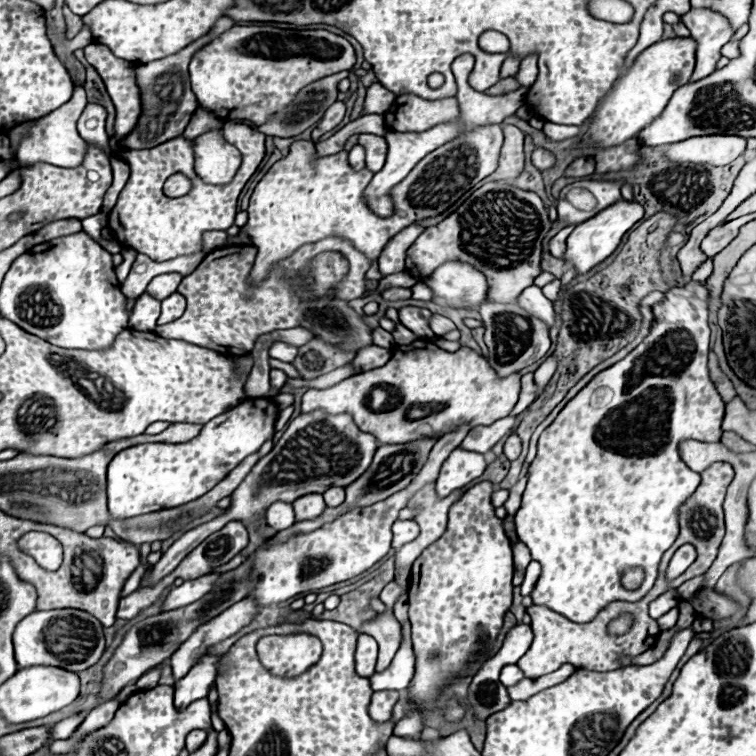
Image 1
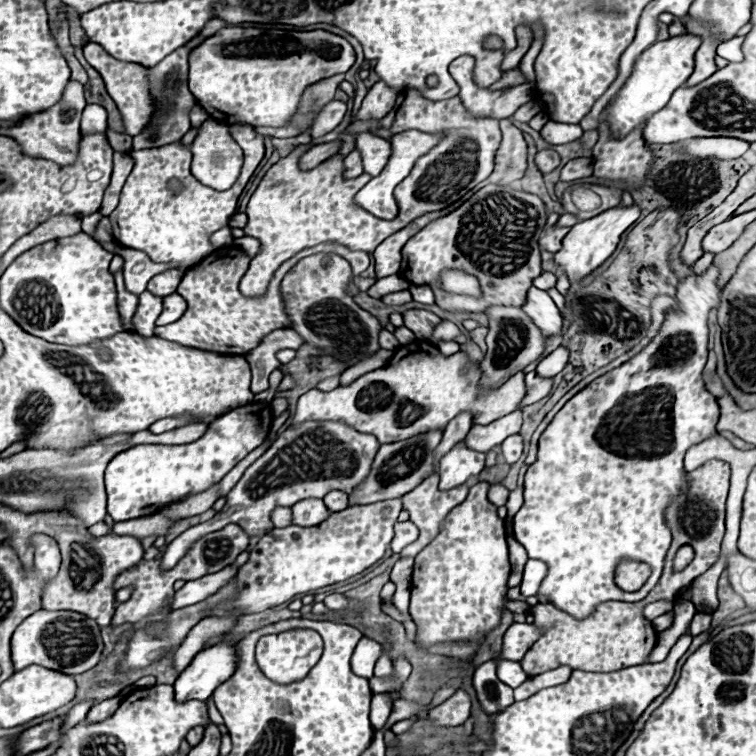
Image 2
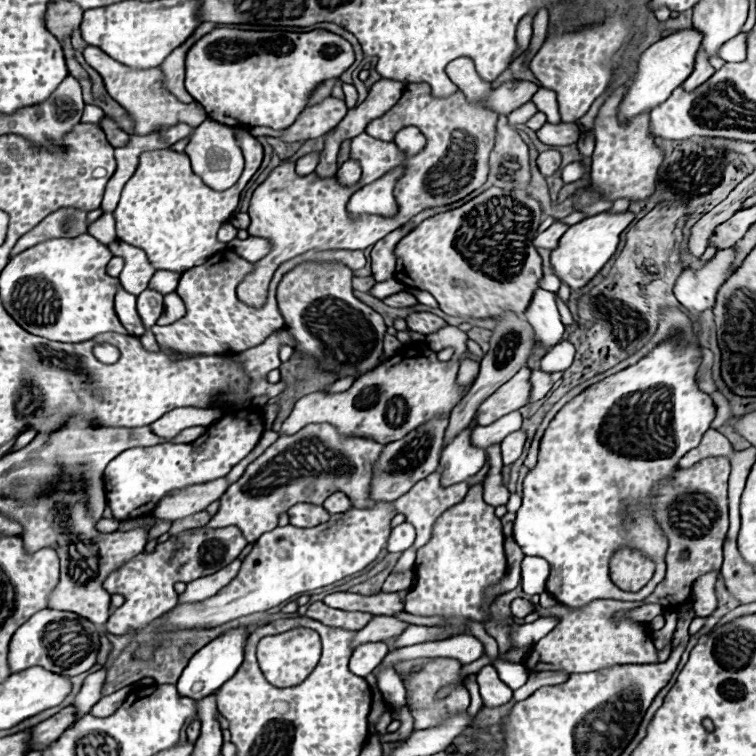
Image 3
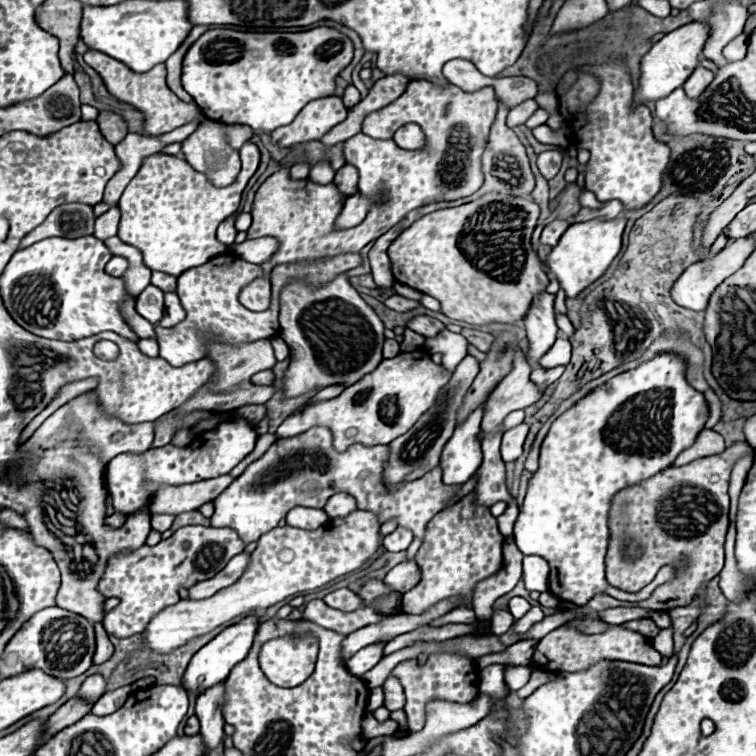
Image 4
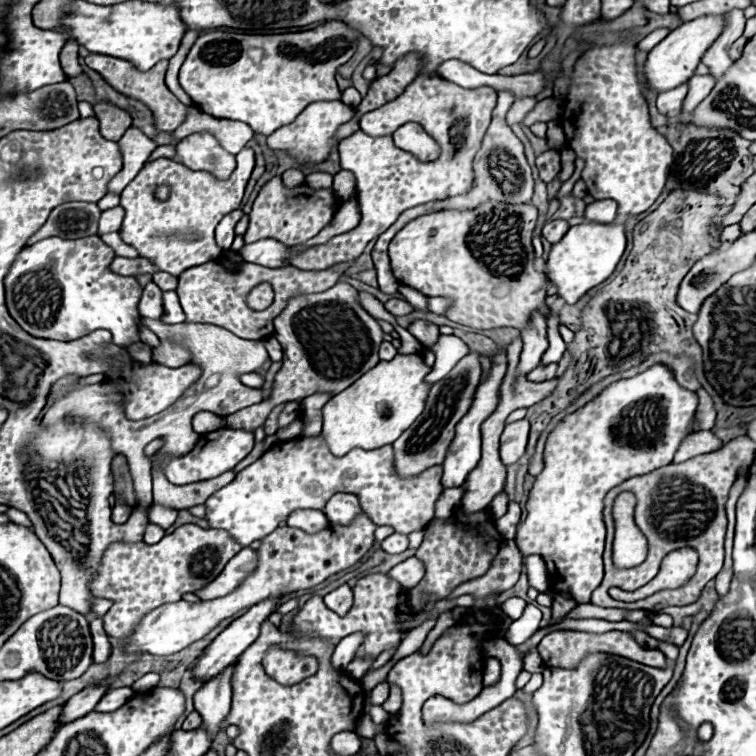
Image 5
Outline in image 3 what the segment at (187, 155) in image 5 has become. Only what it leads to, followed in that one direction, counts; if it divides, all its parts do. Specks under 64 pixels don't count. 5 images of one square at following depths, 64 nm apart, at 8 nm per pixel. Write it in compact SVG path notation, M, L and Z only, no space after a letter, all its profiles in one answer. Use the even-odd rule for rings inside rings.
M204 120L202 126L194 128L190 142L184 150L192 162L192 170L214 190L226 190L230 186L234 186L244 170L244 158L242 158L242 150L236 144L234 138L234 128L232 126L222 126L214 120Z

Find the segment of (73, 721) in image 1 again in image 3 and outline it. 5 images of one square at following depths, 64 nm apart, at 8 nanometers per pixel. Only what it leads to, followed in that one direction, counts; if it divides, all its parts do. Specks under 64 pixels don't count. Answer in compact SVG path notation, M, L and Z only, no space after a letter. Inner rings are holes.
M100 670L100 672L94 672L90 674L84 684L82 684L82 690L76 694L76 710L78 710L78 718L82 718L84 714L90 712L90 708L102 698L102 686L104 686L104 678L106 678L106 672Z

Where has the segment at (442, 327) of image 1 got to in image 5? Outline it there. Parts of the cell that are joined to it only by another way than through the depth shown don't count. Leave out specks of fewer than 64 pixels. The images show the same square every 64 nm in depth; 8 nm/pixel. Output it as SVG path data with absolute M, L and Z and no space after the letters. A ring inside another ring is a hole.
M448 334L448 336L440 336L430 350L436 354L436 362L432 366L432 371L426 376L428 384L445 378L456 362L468 352L468 346L458 336Z

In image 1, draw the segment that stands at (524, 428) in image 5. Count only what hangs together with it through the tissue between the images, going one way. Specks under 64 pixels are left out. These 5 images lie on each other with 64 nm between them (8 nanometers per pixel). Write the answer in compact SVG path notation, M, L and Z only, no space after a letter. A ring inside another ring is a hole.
M512 434L512 436L506 440L506 444L504 444L504 454L506 454L506 458L512 462L512 460L516 460L516 458L520 456L520 452L522 452L522 440L520 440L516 434Z

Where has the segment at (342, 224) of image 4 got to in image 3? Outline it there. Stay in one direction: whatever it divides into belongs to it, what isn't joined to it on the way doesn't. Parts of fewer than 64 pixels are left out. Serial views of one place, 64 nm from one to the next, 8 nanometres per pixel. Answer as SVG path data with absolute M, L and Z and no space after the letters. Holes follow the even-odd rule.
M394 170L372 182L370 186L356 190L348 202L348 216L360 218L364 214L382 214L382 216L396 214L396 200L392 188L398 180L398 172L400 170Z

